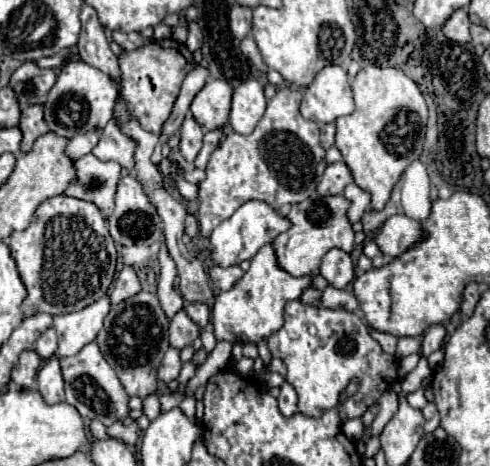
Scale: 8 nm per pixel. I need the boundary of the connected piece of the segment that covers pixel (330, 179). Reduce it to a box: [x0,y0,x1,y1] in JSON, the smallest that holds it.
[318,162,352,196]

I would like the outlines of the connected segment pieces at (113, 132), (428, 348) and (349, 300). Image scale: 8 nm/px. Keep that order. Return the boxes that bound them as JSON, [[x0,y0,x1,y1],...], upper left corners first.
[[92,120,136,172],[422,324,446,356],[320,286,358,312]]

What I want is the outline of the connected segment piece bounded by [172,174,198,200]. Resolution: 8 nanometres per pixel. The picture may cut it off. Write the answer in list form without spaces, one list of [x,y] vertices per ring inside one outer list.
[[[172,174],[172,184],[174,184],[174,188],[182,194],[182,198],[186,198],[186,200],[194,200],[194,198],[198,196],[198,190],[196,190],[198,186],[186,182],[184,178],[180,178],[180,176],[176,176],[176,174]]]

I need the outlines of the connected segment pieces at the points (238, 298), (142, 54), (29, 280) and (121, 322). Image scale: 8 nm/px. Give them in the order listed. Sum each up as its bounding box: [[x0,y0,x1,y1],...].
[[212,244,312,344],[118,38,194,134],[8,194,116,316],[96,292,170,398]]

